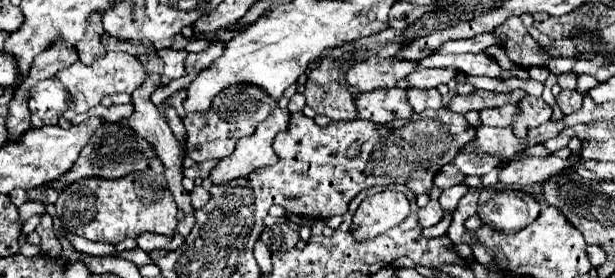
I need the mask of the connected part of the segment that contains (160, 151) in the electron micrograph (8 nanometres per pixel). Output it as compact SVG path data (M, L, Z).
M150 49L146 55L140 55L138 59L142 61L142 65L144 65L148 77L146 77L146 81L140 85L140 89L136 89L136 91L132 93L134 113L130 115L128 123L130 123L130 127L136 131L136 135L138 135L140 139L146 139L146 141L154 147L156 157L164 163L164 177L166 177L166 181L168 181L168 189L172 191L172 195L174 195L174 199L176 199L178 209L180 209L182 213L192 213L194 207L192 207L192 203L190 203L190 193L188 193L188 191L184 189L184 185L182 185L182 179L184 179L184 175L182 175L184 151L182 151L182 147L178 147L178 139L174 139L174 133L170 131L170 125L162 119L158 107L156 107L154 103L150 103L152 91L160 87L160 79L162 79L162 59L158 57L158 53L156 53L154 49Z

